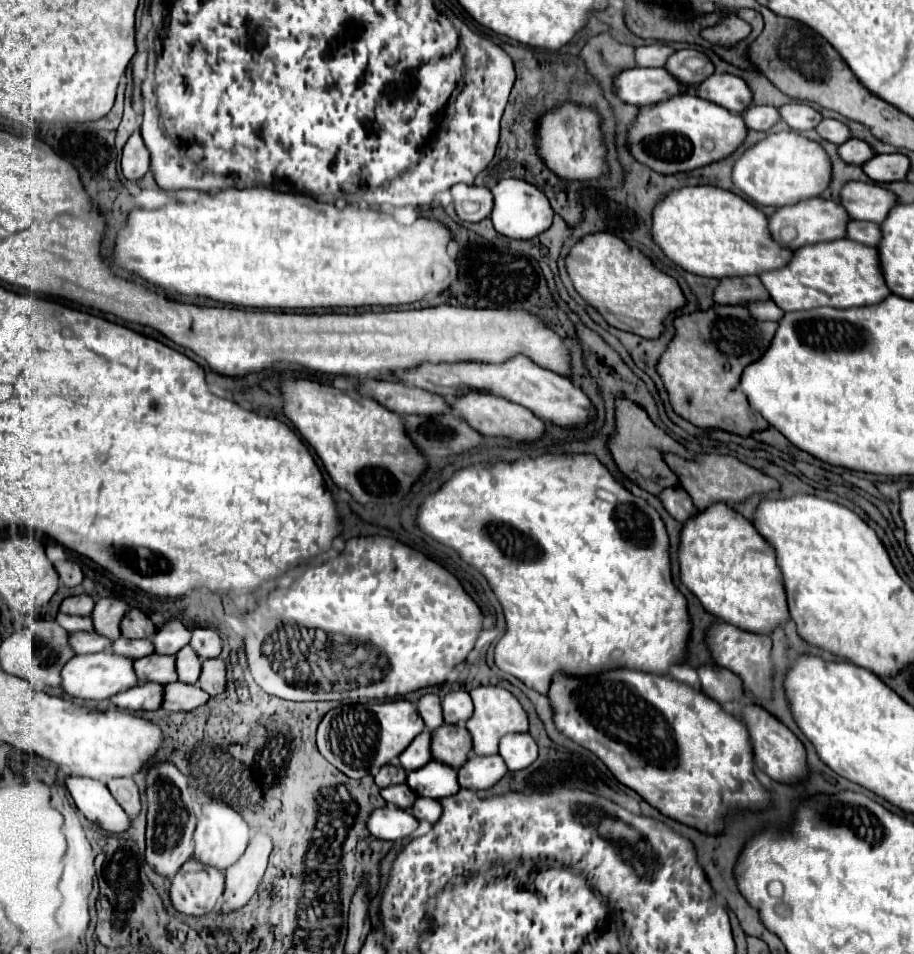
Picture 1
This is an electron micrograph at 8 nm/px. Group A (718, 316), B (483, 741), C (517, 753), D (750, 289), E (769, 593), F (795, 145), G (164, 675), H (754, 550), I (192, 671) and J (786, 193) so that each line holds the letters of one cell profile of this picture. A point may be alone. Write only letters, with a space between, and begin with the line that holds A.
A
B
C
D
E H
F J
G
I

